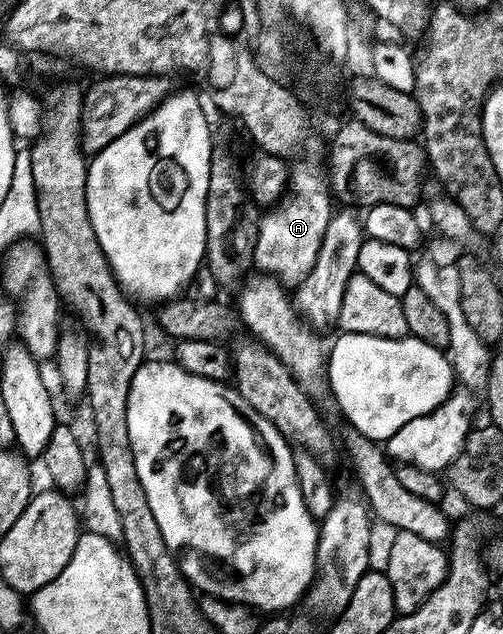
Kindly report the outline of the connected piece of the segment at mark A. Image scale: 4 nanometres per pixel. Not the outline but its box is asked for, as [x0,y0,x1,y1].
[253,159,333,288]

